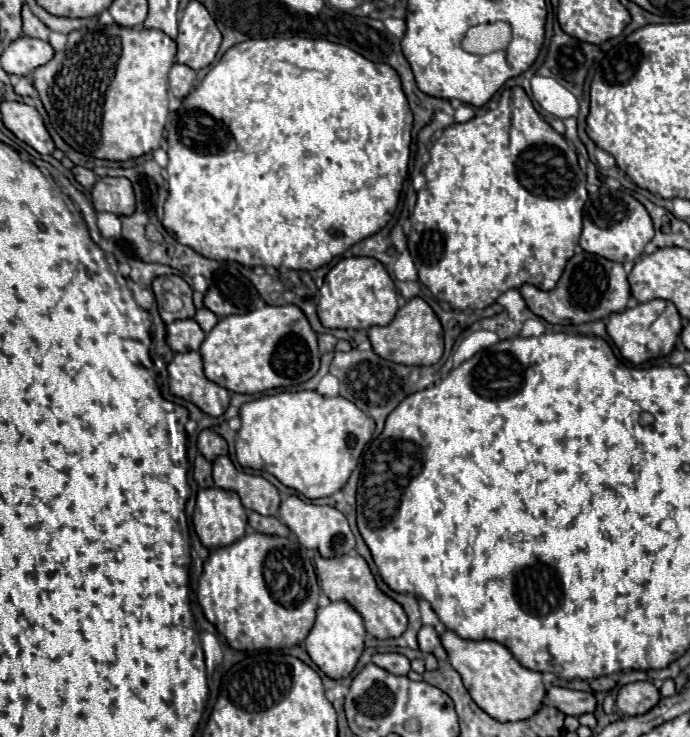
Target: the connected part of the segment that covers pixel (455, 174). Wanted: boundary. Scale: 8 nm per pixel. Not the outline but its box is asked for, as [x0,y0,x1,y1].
[408,86,588,310]

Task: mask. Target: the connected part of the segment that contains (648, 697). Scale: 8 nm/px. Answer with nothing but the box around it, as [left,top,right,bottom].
[616,682,660,716]

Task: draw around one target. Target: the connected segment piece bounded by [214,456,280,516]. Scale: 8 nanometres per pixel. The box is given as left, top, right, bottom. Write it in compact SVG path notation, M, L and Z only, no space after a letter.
M228 456L214 462L214 484L222 490L232 490L240 496L246 510L262 516L276 516L280 508L278 490L262 476L250 476L232 466Z

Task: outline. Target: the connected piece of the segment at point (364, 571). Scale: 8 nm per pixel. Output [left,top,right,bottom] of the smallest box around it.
[316,554,408,640]

